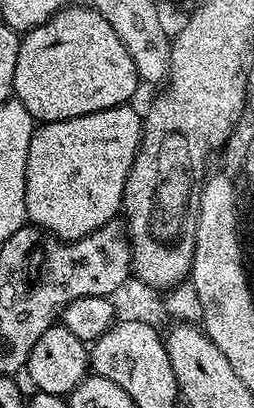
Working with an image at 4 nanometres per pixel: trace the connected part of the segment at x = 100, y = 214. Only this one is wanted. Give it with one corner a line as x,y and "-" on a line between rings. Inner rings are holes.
123,105
103,111
93,111
90,115
35,126
34,136
28,145
24,193
26,217
33,226
69,241
84,237
119,218
124,185
128,181
128,173
132,169
142,140
143,116
137,115
132,108
133,106

